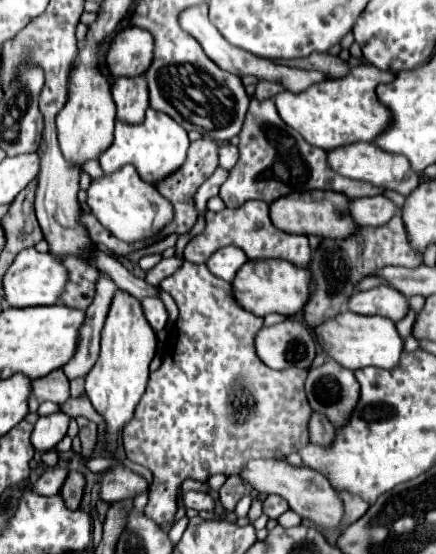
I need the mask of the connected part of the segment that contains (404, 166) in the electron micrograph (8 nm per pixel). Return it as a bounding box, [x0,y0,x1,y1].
[328,143,420,197]

